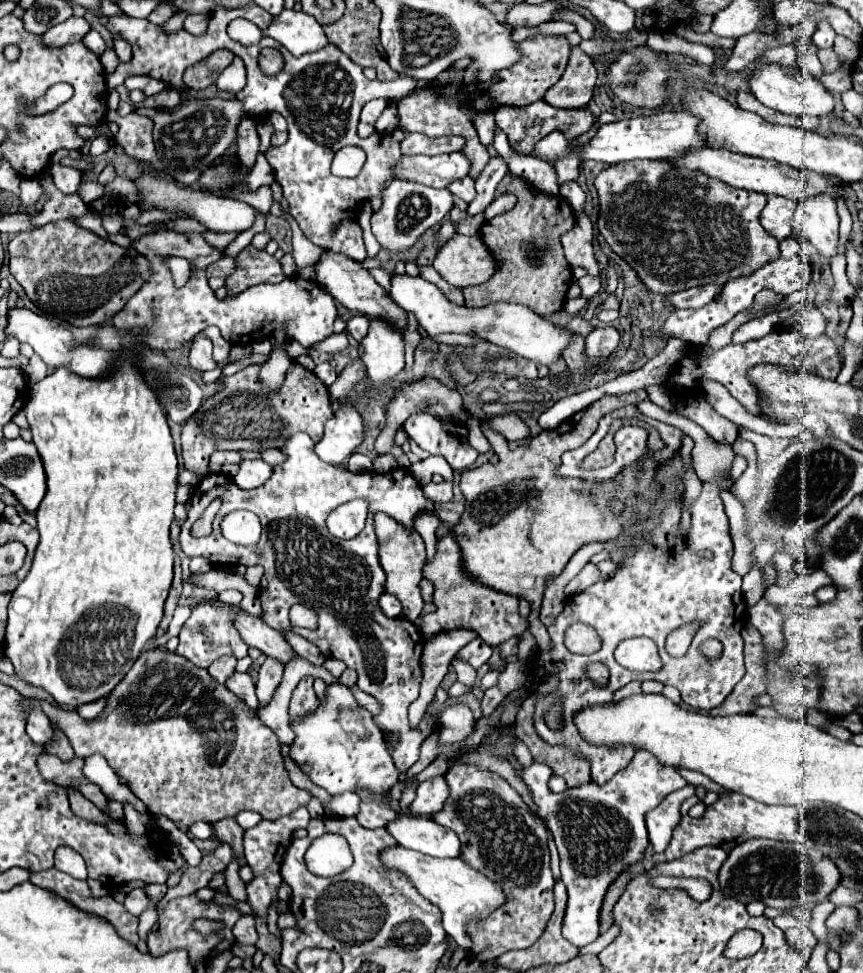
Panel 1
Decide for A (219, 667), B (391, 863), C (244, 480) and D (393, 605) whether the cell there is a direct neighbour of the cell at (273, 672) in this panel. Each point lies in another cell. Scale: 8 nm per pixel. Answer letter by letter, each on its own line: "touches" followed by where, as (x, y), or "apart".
A: apart
B: apart
C: apart
D: apart

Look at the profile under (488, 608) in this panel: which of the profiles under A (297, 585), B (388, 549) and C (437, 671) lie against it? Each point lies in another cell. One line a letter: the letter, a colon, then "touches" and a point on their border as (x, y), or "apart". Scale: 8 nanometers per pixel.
A: touches (419, 632)
B: touches (422, 569)
C: touches (452, 630)

